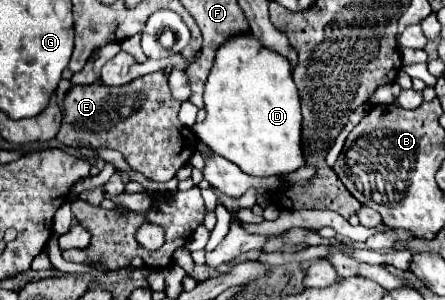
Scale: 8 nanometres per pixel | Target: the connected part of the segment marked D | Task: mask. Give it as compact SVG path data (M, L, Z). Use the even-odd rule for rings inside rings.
M253 35L233 37L217 51L215 65L205 83L205 111L205 121L193 125L193 131L213 153L231 159L243 173L273 177L305 167L301 103L289 61L265 49Z

